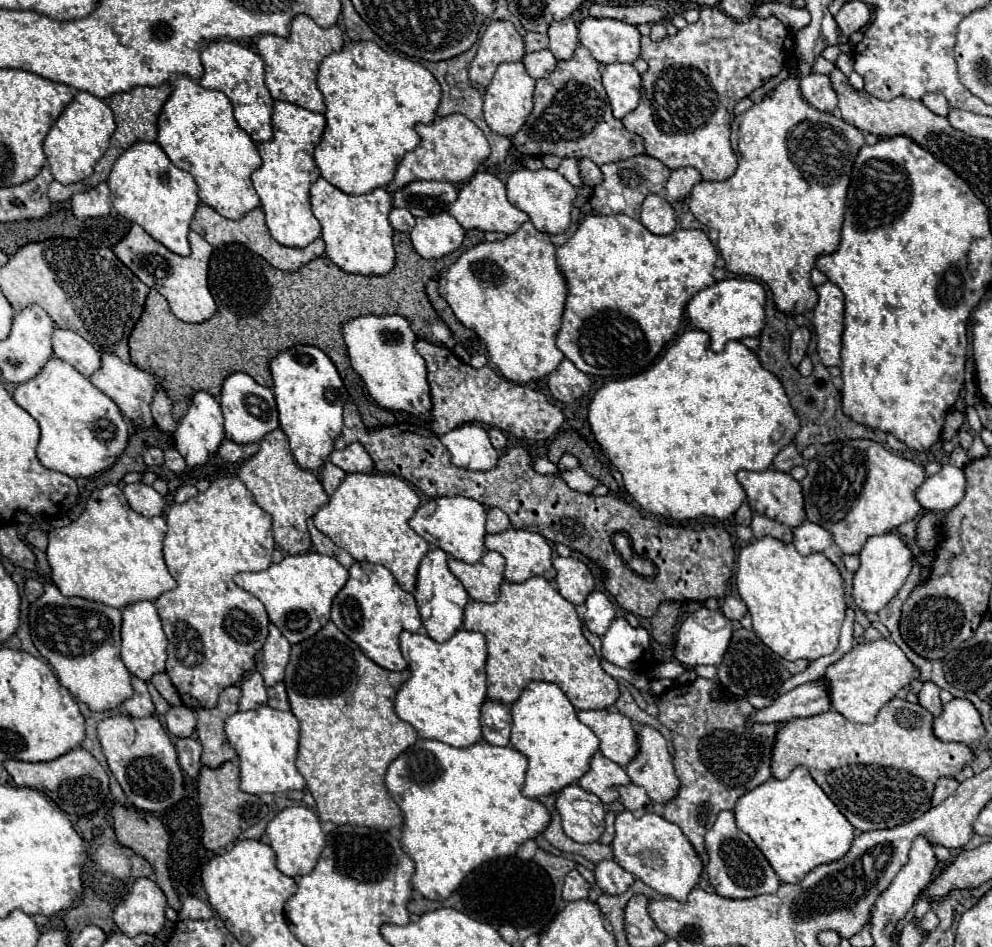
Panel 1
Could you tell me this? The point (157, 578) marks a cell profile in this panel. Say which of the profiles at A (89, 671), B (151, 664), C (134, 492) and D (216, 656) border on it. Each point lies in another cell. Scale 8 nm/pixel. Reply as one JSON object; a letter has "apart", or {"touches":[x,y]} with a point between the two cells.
{"A":{"touches":[82,597]},"B":{"touches":[136,601]},"C":{"touches":[136,511]},"D":{"touches":[165,563]}}

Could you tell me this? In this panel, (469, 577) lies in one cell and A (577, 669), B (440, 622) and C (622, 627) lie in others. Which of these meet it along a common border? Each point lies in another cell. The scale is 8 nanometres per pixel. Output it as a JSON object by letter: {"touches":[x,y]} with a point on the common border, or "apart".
{"A":{"touches":[489,602]},"B":{"touches":[457,578]},"C":"apart"}

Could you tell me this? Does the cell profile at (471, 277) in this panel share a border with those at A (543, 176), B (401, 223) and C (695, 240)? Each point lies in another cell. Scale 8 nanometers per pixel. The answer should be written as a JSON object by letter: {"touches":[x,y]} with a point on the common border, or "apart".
{"A":{"touches":[537,229]},"B":"apart","C":{"touches":[564,302]}}

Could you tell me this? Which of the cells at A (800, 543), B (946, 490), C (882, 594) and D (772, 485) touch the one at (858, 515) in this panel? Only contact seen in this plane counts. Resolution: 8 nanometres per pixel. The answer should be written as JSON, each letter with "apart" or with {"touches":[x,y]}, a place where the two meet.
{"A":{"touches":[822,527]},"B":{"touches":[914,494]},"C":{"touches":[874,535]},"D":{"touches":[803,500]}}

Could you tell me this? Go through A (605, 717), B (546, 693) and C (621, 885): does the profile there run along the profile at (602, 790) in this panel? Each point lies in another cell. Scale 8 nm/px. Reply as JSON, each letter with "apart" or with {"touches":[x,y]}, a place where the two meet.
{"A":{"touches":[610,759]},"B":{"touches":[588,766]},"C":"apart"}

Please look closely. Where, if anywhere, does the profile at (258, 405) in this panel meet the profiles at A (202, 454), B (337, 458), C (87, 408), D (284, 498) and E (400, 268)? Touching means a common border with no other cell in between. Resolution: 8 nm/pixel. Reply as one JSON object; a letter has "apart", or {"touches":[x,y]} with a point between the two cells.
{"A":{"touches":[223,417]},"B":"apart","C":"apart","D":{"touches":[268,433]},"E":{"touches":[244,373]}}

